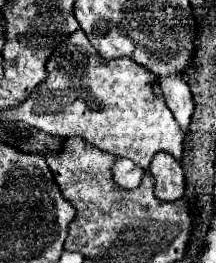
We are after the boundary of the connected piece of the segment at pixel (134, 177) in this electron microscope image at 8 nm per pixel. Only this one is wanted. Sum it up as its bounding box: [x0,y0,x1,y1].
[112,158,144,190]

